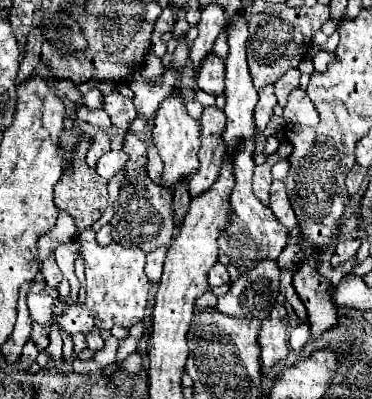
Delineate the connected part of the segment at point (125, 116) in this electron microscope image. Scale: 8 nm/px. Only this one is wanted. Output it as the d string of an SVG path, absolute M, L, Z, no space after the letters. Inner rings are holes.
M122 92L106 94L102 100L102 108L112 118L112 124L122 128L122 130L126 130L128 124L136 118L136 108L134 108L132 100L128 96L124 96Z

